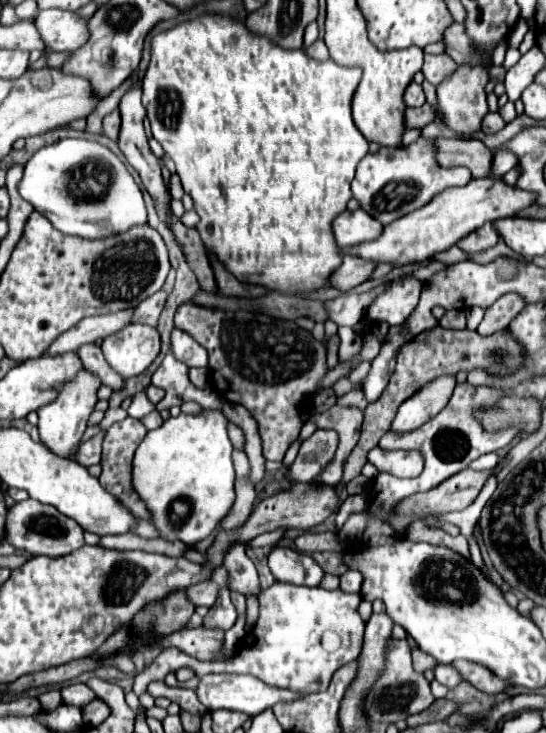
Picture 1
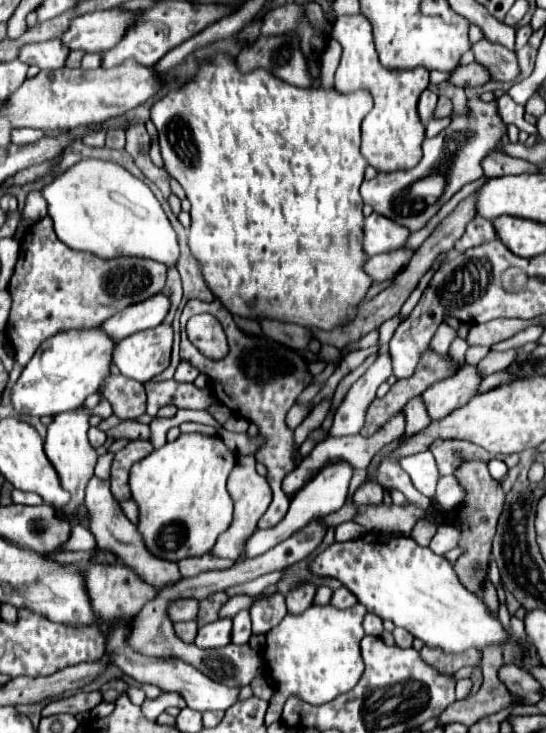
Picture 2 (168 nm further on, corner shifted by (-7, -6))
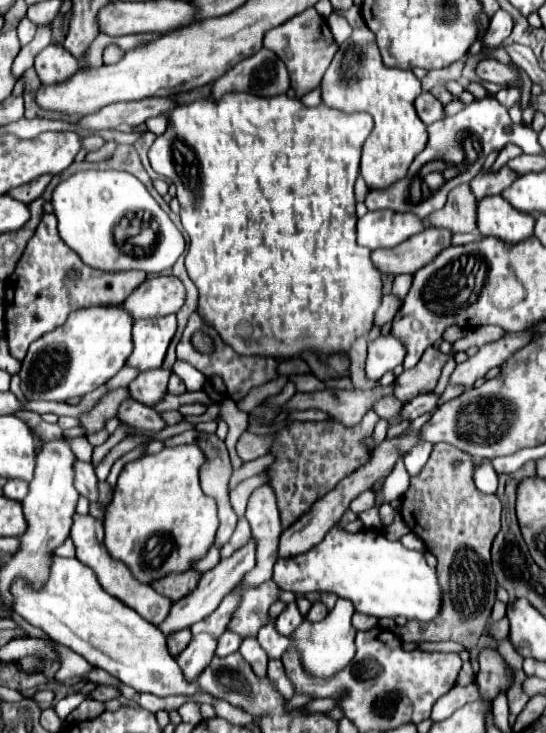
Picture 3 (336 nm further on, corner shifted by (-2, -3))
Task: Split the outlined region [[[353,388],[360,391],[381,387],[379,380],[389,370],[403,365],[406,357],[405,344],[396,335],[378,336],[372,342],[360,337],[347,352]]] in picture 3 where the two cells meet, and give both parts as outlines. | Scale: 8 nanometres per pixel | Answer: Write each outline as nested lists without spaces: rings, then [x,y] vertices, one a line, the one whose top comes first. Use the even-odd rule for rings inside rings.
[[[396,335],[378,336],[372,342],[367,341],[367,359],[365,372],[367,378],[379,381],[389,370],[394,371],[399,364],[403,365],[406,357],[405,344]]]
[[[360,337],[347,352],[350,364],[350,377],[353,388],[360,391],[373,390],[381,387],[379,381],[369,380],[365,372],[367,359],[367,337]]]

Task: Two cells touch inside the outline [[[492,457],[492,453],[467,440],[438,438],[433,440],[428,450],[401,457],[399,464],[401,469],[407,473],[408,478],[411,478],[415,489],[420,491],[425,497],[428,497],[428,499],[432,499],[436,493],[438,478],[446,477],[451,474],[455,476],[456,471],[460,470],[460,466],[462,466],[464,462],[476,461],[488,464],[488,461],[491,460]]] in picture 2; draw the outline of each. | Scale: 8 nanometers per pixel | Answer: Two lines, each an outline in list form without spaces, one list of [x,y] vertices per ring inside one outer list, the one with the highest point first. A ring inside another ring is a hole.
[[[443,439],[433,440],[428,448],[434,454],[438,469],[438,478],[456,474],[464,462],[483,462],[488,464],[492,459],[492,453],[474,445],[464,439]]]
[[[429,450],[420,451],[414,455],[401,457],[399,464],[407,473],[408,478],[411,478],[415,489],[428,499],[432,499],[438,482],[438,469],[434,454]]]

